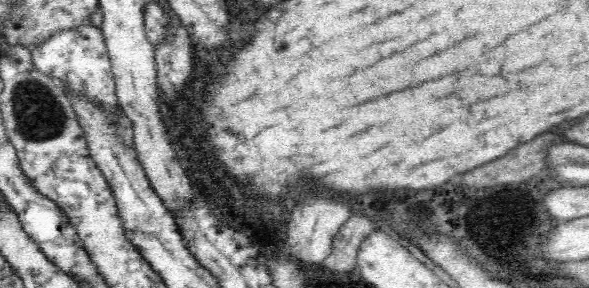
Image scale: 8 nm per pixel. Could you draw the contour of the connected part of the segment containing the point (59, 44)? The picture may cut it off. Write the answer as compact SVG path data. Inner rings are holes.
M87 22L76 29L60 31L52 35L48 41L33 46L31 56L34 67L40 73L57 81L66 92L75 91L87 97L89 101L99 103L109 113L114 113L120 106L116 95L112 64L100 27L96 28Z

